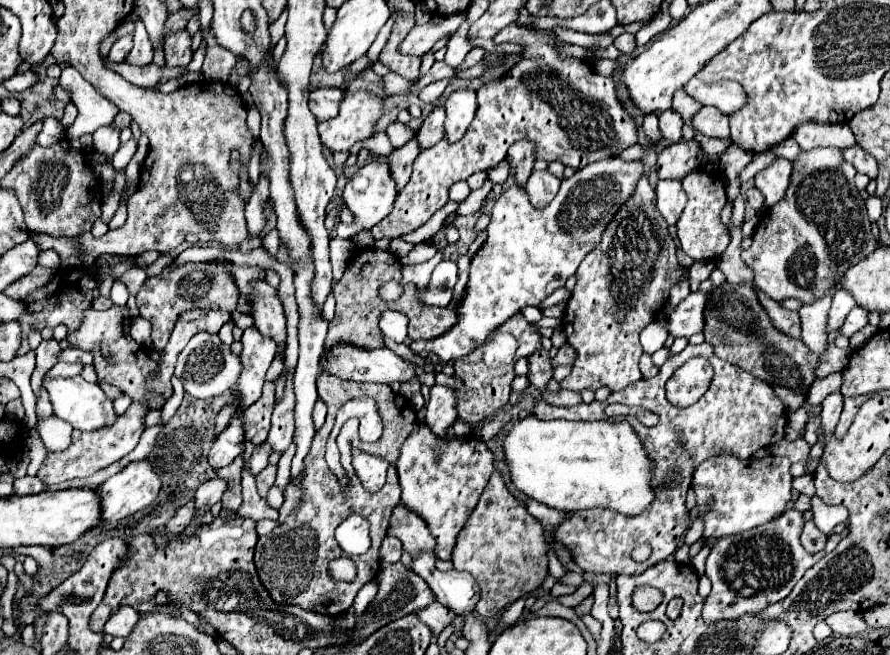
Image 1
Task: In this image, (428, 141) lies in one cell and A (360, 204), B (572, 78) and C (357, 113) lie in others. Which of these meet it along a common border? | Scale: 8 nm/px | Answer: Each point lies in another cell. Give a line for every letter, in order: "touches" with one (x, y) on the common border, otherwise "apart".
A: apart
B: touches (431, 146)
C: apart

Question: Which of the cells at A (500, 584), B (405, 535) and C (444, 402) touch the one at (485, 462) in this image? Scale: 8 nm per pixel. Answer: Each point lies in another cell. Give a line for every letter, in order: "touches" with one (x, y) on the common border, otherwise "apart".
A: touches (470, 514)
B: touches (423, 520)
C: touches (434, 434)

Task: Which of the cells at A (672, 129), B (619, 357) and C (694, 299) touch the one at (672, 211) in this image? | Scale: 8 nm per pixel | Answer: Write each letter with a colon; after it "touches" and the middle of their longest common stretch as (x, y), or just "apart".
A: apart
B: touches (659, 210)
C: apart

